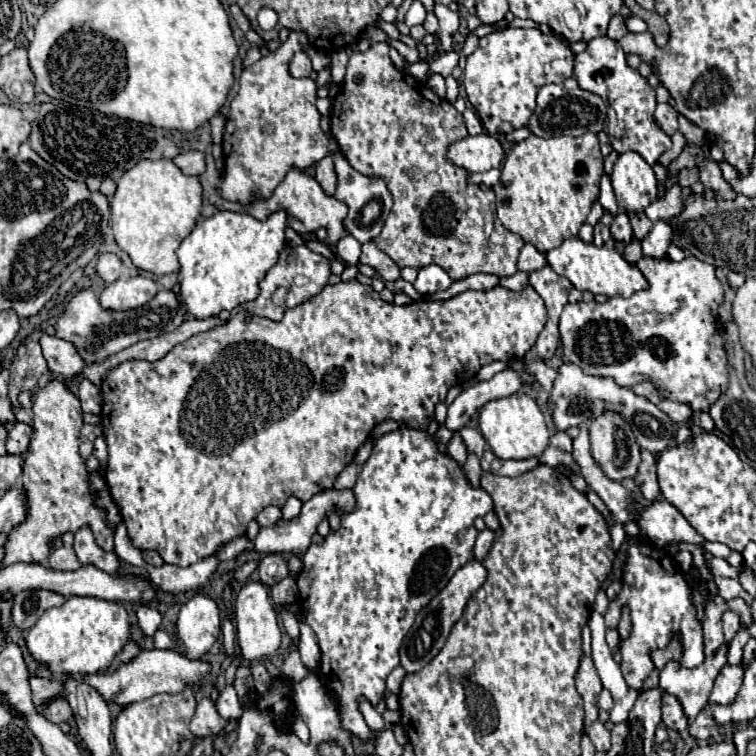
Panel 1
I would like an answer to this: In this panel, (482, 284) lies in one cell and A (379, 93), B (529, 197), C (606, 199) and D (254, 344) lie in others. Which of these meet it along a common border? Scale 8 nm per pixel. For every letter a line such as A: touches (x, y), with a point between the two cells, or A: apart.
A: touches (477, 272)
B: apart
C: apart
D: touches (462, 292)

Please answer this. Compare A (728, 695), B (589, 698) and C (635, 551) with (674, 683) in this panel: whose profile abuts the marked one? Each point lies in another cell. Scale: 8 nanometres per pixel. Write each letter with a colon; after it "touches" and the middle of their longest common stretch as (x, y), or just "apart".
A: touches (713, 683)
B: apart
C: touches (693, 667)

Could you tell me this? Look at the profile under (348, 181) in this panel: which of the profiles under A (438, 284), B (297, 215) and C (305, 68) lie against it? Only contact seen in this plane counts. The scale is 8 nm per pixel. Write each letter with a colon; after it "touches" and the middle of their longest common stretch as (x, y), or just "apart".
A: apart
B: touches (345, 215)
C: apart

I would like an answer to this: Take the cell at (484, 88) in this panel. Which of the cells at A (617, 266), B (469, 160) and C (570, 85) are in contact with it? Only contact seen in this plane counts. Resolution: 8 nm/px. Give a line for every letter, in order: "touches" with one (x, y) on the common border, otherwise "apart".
A: apart
B: touches (492, 135)
C: touches (538, 92)

